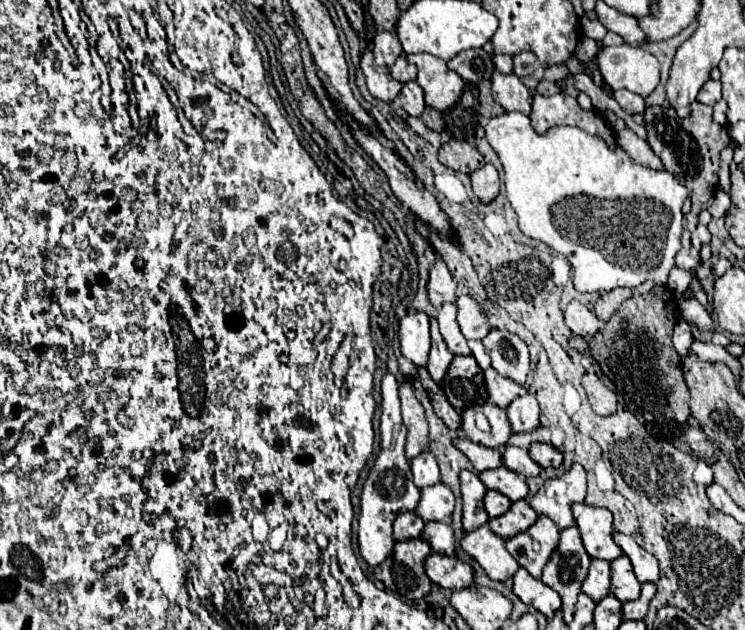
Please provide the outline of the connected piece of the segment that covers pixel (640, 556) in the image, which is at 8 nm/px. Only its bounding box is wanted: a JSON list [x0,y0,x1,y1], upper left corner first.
[614,533,658,583]

